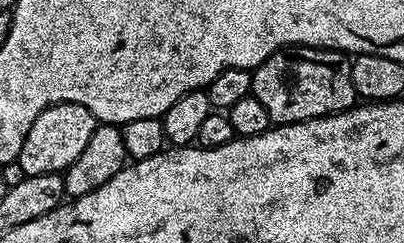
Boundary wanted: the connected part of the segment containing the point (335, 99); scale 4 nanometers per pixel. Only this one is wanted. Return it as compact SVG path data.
M289 47L275 51L260 67L251 71L251 94L265 105L272 124L300 123L322 115L336 115L356 106L357 96L351 80L351 59L342 51L326 51L323 47Z

